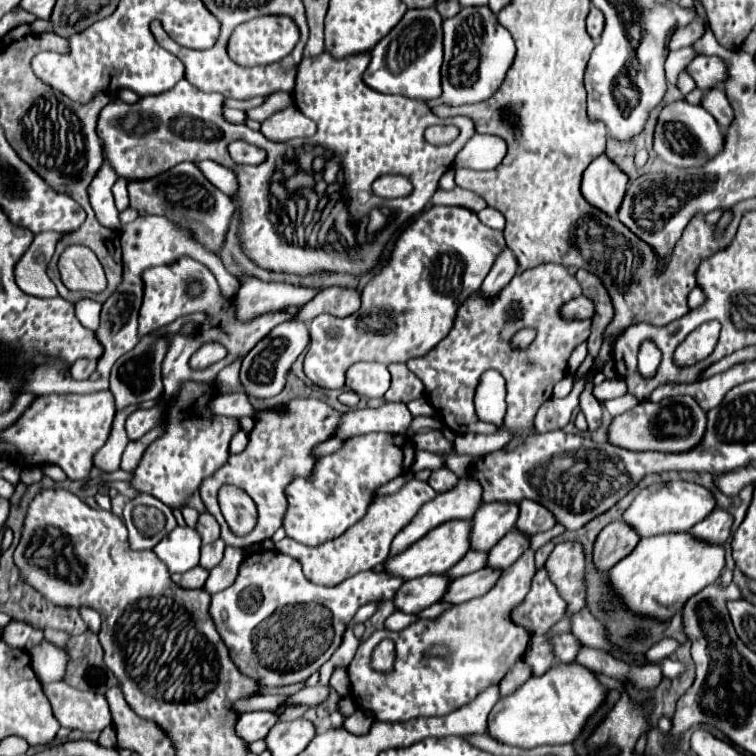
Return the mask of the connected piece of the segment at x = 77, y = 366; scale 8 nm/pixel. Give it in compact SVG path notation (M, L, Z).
M81 358L78 359L71 367L71 376L76 380L87 380L96 370L97 360Z

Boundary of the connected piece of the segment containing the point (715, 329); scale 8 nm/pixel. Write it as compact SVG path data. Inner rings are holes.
M709 321L709 323L703 323L697 331L691 331L687 335L687 339L677 347L675 363L693 365L695 361L705 359L718 342L719 329L721 329L721 325L718 321Z

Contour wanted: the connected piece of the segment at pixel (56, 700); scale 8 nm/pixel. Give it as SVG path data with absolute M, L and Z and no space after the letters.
M49 683L43 687L61 727L81 731L103 731L111 725L107 699L93 691L77 691L67 683Z

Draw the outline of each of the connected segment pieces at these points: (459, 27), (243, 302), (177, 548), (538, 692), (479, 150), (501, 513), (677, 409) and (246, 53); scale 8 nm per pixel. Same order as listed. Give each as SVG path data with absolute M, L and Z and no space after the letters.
M463 7L455 17L443 21L445 59L441 67L443 95L433 101L441 103L479 103L489 99L505 81L505 75L515 59L515 43L511 33L499 25L497 15L489 7Z
M245 279L233 301L239 321L253 321L265 313L277 313L289 307L303 307L317 289L305 289L285 283L263 283L259 279Z
M175 527L153 551L167 565L169 573L185 573L199 563L199 533L191 527Z
M559 663L545 675L531 677L509 699L497 701L489 715L489 735L521 749L573 743L589 717L605 705L607 697L607 687L601 685L593 671L579 663Z
M473 135L473 139L459 151L455 159L455 167L467 167L475 171L495 169L505 157L507 145L501 137L495 135Z
M485 503L473 515L471 527L471 549L473 551L489 551L505 533L513 529L513 521L517 521L517 505L509 503Z
M689 395L665 397L661 403L647 399L631 411L617 415L607 429L607 437L609 443L629 451L687 451L701 441L701 435L705 433L705 421L705 411L701 411L701 407Z
M267 15L267 17L257 17L253 21L247 21L243 25L239 25L233 35L231 35L231 41L229 41L229 57L239 63L241 67L255 67L255 65L269 65L269 63L275 63L279 59L283 59L285 55L291 53L291 49L295 47L299 39L299 31L297 31L297 25L281 15L281 17L275 17L275 15Z

